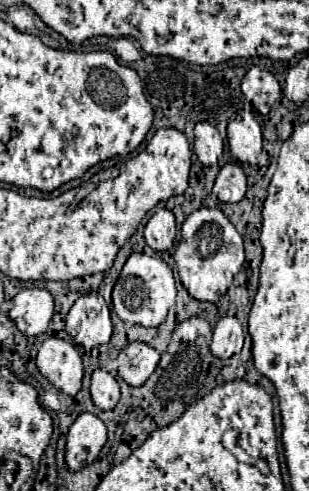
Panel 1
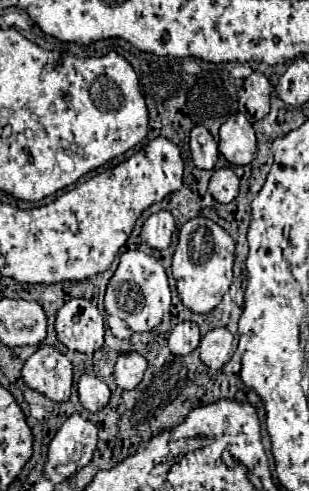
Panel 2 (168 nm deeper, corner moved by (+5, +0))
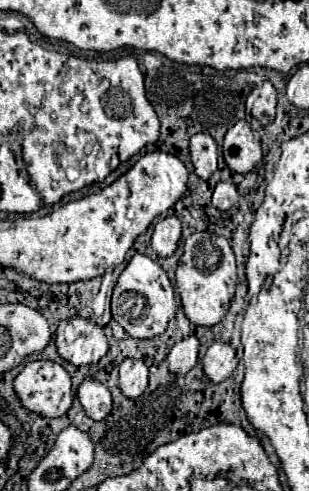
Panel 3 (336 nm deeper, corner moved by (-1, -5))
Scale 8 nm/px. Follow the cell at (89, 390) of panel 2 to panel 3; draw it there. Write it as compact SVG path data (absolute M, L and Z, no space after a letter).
M82 381L78 387L78 399L86 415L94 421L102 421L112 409L110 391L100 381Z

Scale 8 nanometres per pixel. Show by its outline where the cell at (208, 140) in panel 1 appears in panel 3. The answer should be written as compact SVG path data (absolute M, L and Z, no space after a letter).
M196 133L190 137L190 161L200 179L210 179L218 169L218 145L208 133Z

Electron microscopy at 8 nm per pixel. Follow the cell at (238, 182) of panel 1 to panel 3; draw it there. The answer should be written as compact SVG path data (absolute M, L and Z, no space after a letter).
M218 183L212 195L212 205L220 211L228 211L238 201L238 191L232 183Z

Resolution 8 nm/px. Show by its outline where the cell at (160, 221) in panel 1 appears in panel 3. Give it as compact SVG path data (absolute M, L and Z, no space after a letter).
M166 217L154 225L154 233L150 239L150 245L158 257L170 257L180 241L182 225L178 217Z

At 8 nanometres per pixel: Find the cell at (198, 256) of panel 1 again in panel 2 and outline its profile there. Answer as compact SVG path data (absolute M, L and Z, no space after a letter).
M192 218L180 226L178 246L172 258L172 276L178 286L182 304L192 310L206 314L218 306L222 296L228 292L232 282L234 266L234 240L230 234L208 218Z

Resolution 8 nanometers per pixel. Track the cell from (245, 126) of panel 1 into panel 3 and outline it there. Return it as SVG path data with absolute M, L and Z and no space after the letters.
M238 121L228 129L222 143L224 161L234 173L248 173L262 159L260 137L250 129L248 121Z

